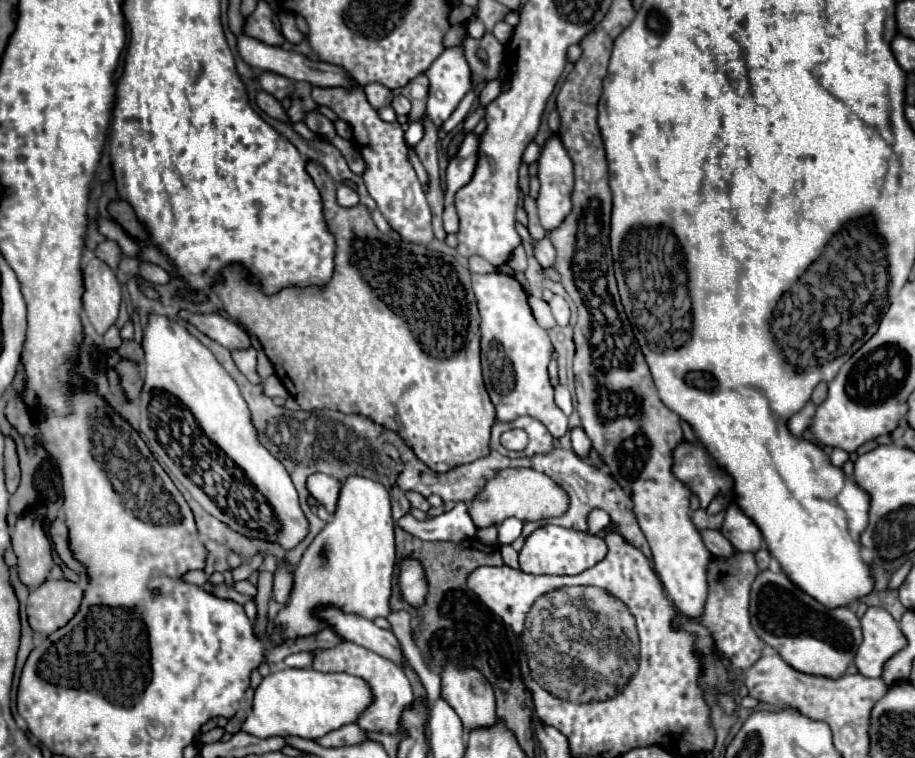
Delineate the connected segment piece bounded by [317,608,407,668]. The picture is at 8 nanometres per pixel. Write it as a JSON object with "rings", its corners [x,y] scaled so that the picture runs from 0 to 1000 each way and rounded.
{"rings":[[[351,802],[346,807],[349,815],[357,818],[366,834],[370,834],[377,844],[388,847],[423,871],[430,876],[436,876],[436,881],[443,881],[443,868],[438,850],[434,839],[427,831],[412,828],[405,818],[399,818],[388,810],[375,810],[368,802]]]}

